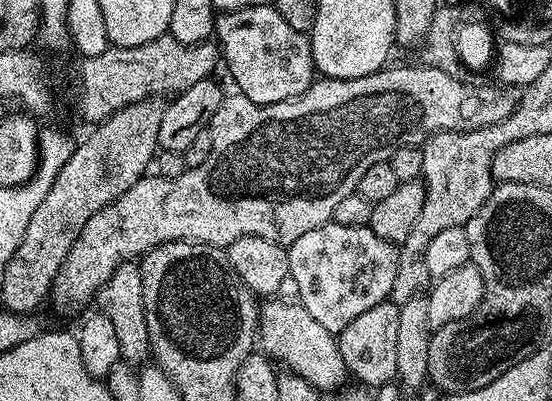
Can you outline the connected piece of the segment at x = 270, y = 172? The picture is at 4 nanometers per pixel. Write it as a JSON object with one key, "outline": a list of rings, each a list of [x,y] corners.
{"outline":[[[390,65],[358,78],[321,76],[309,85],[307,92],[279,104],[255,104],[255,100],[247,100],[239,92],[226,93],[219,112],[215,112],[207,127],[213,143],[211,156],[203,164],[188,167],[178,178],[140,178],[123,196],[87,220],[53,281],[54,308],[67,314],[89,301],[92,303],[97,291],[120,266],[165,242],[202,242],[227,248],[235,240],[254,234],[288,248],[303,232],[330,221],[339,200],[356,191],[363,172],[371,164],[388,162],[399,147],[420,147],[438,130],[481,130],[507,120],[515,112],[519,101],[516,89],[476,90],[473,84],[447,76],[439,68],[416,65]]]}

